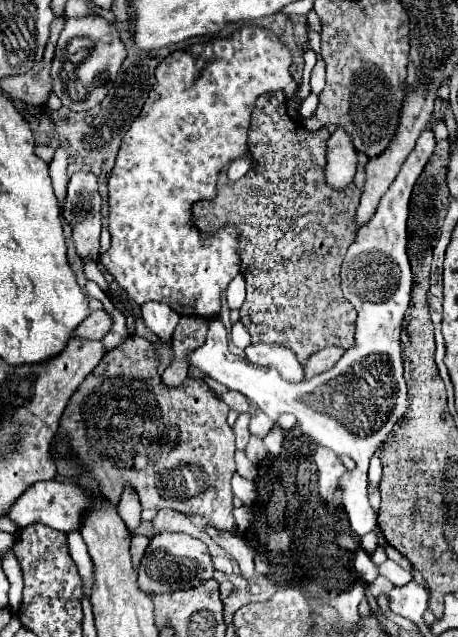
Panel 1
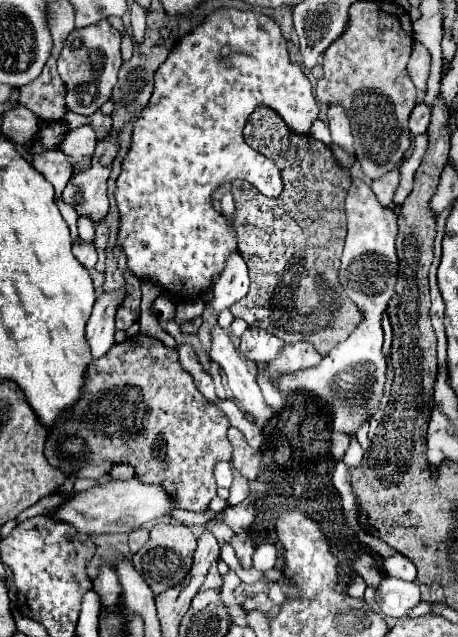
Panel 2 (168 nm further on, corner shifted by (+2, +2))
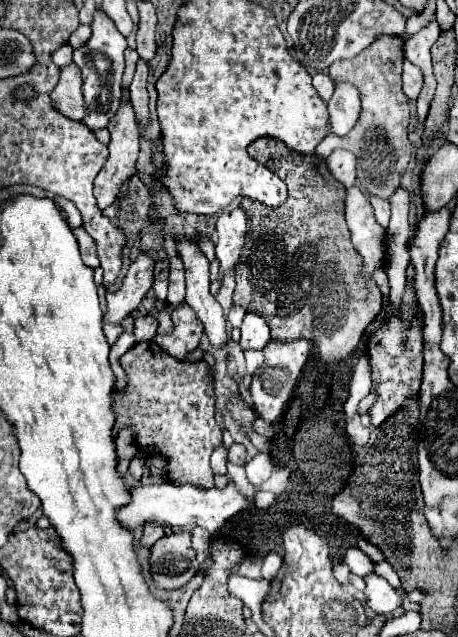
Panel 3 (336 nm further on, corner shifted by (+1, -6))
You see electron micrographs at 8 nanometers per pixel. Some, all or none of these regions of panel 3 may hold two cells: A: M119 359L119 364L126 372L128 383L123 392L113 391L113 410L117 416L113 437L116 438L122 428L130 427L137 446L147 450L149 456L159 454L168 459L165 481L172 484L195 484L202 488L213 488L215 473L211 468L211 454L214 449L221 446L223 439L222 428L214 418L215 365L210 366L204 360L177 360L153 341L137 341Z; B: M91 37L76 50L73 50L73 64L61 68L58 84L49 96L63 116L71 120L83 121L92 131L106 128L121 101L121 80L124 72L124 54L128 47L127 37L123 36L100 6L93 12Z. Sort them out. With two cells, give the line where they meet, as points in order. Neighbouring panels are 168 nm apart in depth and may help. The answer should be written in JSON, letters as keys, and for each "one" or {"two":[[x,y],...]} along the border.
{"A":"one","B":{"two":[[73,63],[79,69],[81,78],[80,89],[87,110],[83,120]]}}

